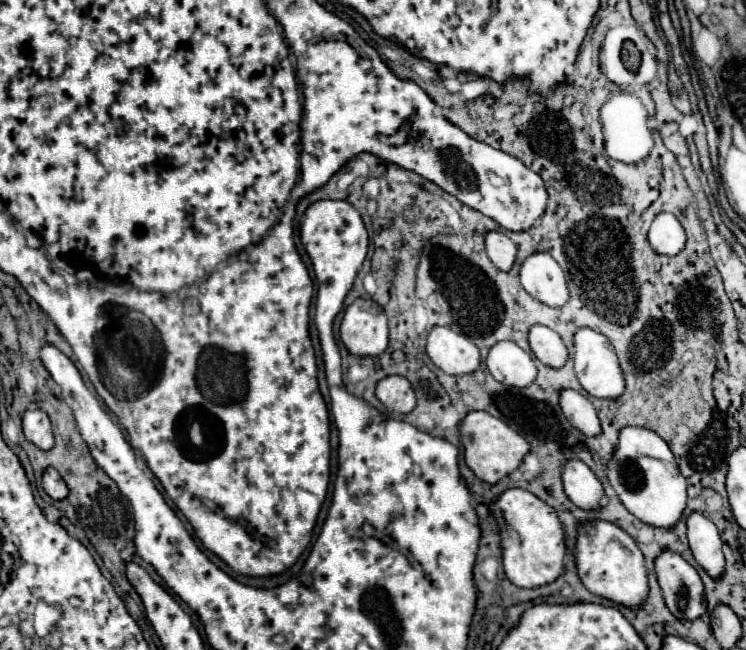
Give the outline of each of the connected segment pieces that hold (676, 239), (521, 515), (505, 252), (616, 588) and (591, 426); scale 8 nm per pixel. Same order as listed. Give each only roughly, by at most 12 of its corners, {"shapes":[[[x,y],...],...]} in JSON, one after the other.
{"shapes":[[[672,213],[652,221],[648,241],[656,255],[676,255],[686,233]],[[512,487],[492,501],[504,573],[540,587],[566,545],[550,505]],[[488,231],[484,245],[498,269],[510,271],[516,245],[502,231]],[[610,521],[576,529],[576,569],[594,595],[648,595],[638,545]],[[560,389],[564,417],[584,435],[600,433],[592,403],[574,389]]]}

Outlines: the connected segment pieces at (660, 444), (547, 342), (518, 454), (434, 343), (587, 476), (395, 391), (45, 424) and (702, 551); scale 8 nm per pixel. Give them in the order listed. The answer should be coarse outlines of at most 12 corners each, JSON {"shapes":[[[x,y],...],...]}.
{"shapes":[[[620,429],[606,477],[624,507],[672,527],[686,481],[666,441]],[[532,325],[528,343],[548,367],[562,367],[568,349],[560,335]],[[484,411],[460,423],[466,465],[486,483],[520,467],[530,445]],[[444,325],[428,333],[426,355],[448,375],[480,365],[476,345]],[[580,459],[562,469],[564,491],[582,509],[596,509],[602,483]],[[406,377],[378,381],[376,397],[394,413],[410,413],[416,393]],[[40,409],[22,417],[24,435],[38,449],[54,445],[50,419]],[[690,513],[686,535],[694,559],[718,579],[724,569],[716,525]]]}

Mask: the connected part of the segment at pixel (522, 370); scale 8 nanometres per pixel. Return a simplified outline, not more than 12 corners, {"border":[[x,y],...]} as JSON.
{"border":[[498,341],[486,365],[508,387],[536,379],[532,357],[514,341]]}

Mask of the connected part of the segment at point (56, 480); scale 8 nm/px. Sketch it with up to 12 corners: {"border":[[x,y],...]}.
{"border":[[54,467],[42,475],[42,487],[52,499],[64,499],[68,487]]}

